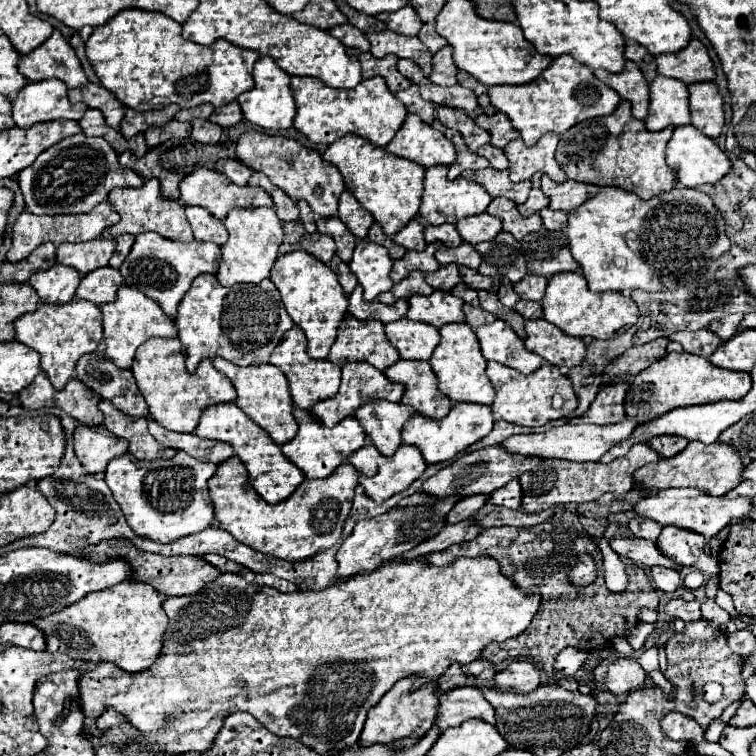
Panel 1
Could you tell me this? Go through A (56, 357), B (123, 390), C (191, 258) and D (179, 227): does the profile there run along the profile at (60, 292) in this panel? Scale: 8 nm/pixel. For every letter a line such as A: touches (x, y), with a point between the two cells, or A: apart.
A: touches (56, 304)
B: apart
C: apart
D: apart

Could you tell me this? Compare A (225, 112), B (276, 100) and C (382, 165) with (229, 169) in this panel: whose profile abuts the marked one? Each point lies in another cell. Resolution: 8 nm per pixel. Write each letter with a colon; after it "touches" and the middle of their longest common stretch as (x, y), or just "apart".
A: apart
B: apart
C: apart

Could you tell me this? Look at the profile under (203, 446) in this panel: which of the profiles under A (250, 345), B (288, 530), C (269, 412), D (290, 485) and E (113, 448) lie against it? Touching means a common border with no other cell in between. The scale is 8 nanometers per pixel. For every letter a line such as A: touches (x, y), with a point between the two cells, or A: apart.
A: apart
B: touches (225, 460)
C: apart
D: touches (216, 440)
E: apart

